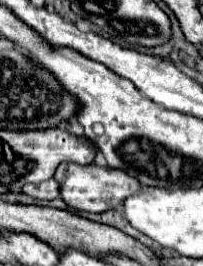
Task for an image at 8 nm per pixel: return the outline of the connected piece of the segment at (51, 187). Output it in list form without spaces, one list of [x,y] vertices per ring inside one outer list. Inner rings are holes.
[[[54,179],[42,181],[38,185],[24,185],[22,191],[30,197],[36,197],[36,199],[56,199],[56,197],[60,197],[60,185]]]

